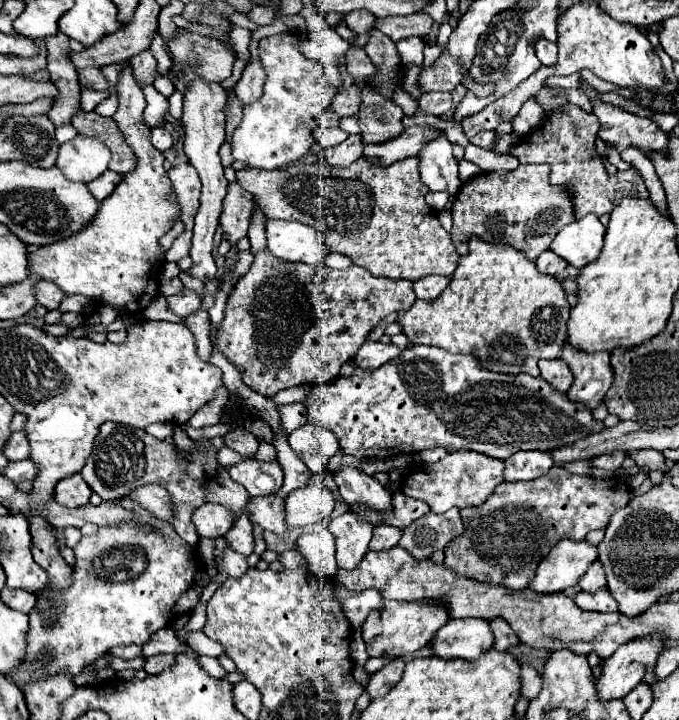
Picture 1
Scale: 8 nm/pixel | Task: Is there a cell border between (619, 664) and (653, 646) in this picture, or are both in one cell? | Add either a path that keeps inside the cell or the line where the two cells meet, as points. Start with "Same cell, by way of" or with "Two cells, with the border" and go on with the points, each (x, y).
Same cell, by way of (633, 650)

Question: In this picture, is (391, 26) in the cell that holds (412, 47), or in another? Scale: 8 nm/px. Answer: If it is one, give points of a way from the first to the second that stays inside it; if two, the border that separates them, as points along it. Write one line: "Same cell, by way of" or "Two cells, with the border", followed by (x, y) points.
Two cells, with the border (396, 42), (400, 42), (402, 39), (407, 39), (408, 37), (415, 36), (421, 37), (422, 39)

